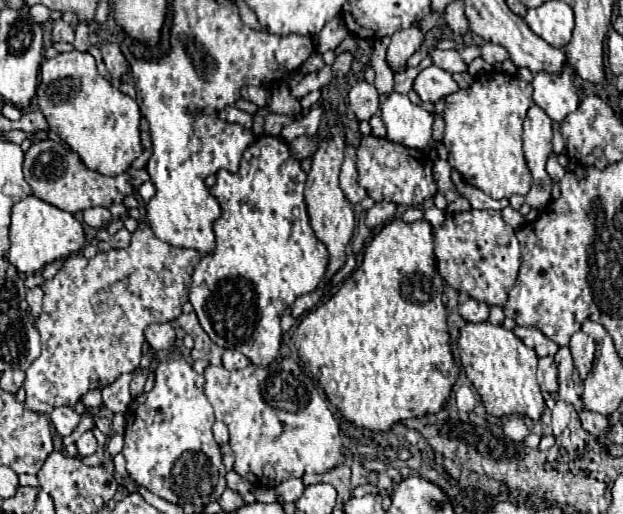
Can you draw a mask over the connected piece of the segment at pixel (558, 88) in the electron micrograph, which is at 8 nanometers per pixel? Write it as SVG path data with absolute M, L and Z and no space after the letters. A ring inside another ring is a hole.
M569 71L535 73L533 89L533 101L557 123L573 113L579 105L579 97Z

